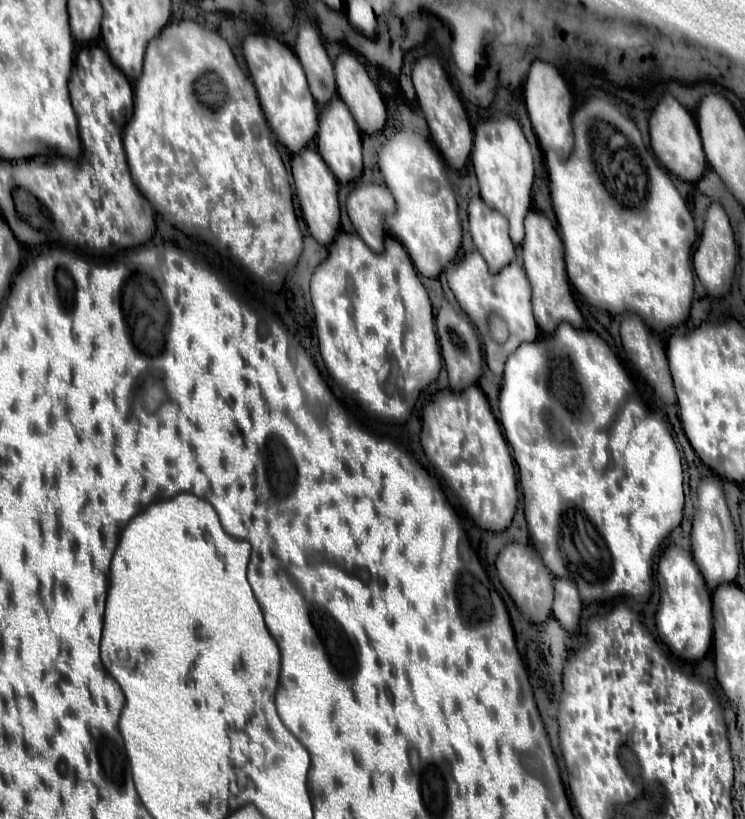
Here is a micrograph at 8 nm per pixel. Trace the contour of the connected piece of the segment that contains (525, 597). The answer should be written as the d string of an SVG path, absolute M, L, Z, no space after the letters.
M508 544L504 550L498 554L496 560L496 570L502 586L518 606L518 610L528 616L530 622L534 624L544 624L552 616L552 582L554 576L548 572L544 566L540 554L528 544Z

